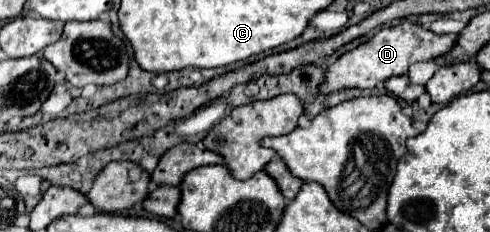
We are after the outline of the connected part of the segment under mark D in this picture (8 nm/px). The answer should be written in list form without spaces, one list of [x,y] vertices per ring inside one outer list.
[[[402,20],[396,26],[380,30],[376,36],[372,36],[366,44],[360,44],[358,48],[342,54],[328,70],[326,80],[320,86],[320,92],[330,94],[340,88],[376,88],[380,82],[386,82],[390,76],[402,76],[408,74],[408,68],[416,62],[434,60],[444,54],[448,54],[456,42],[458,34],[436,34],[420,24],[412,24],[408,20]]]

